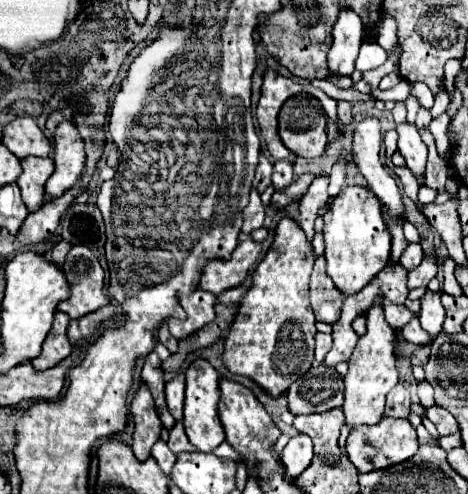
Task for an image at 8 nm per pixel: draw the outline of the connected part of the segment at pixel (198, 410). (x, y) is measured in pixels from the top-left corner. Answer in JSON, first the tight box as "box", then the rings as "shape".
{"box":[184,358,224,452],"shape":[[[198,358],[188,370],[186,370],[186,402],[184,402],[184,428],[190,438],[190,442],[200,452],[212,452],[216,446],[224,442],[224,428],[216,414],[216,406],[220,402],[220,376],[210,366],[210,362]]]}

